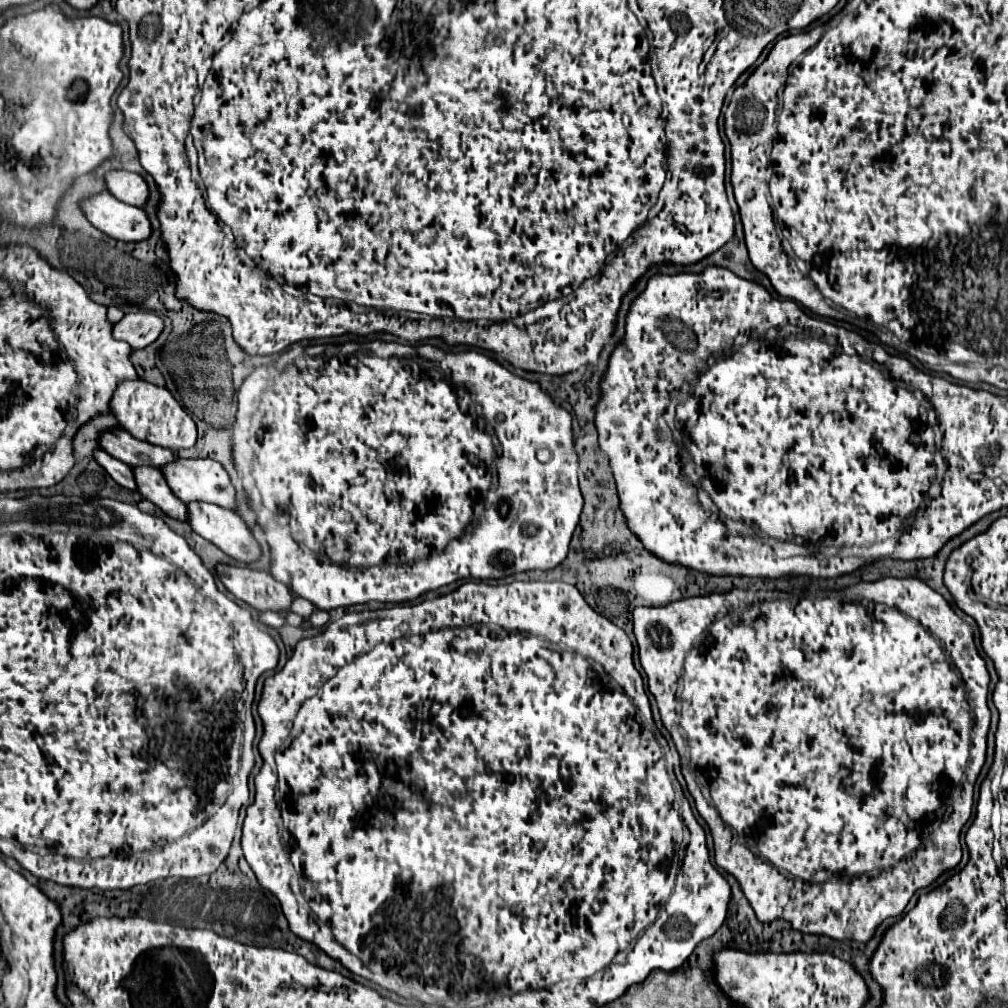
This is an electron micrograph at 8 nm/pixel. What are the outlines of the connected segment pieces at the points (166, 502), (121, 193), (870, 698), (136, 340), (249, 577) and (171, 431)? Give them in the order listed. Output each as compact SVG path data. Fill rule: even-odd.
M133 468L133 472L135 472L135 480L137 480L137 486L143 498L159 506L167 516L175 520L181 520L181 522L189 520L187 504L175 498L175 494L171 492L159 468Z
M109 170L105 174L105 188L117 200L139 208L145 204L149 196L145 180L139 174L133 174L127 170Z
M891 576L875 582L859 582L841 592L825 594L823 598L799 598L799 594L779 590L731 590L727 594L681 598L659 608L635 608L633 622L639 660L647 674L649 692L655 696L661 712L663 726L669 730L681 758L689 758L687 754L691 754L697 786L703 788L701 794L695 794L695 806L711 830L715 862L735 876L759 922L787 920L795 930L805 934L869 942L883 920L895 918L905 910L917 890L927 888L941 874L959 866L963 854L959 834L969 820L974 784L985 764L991 722L987 690L991 678L985 660L975 648L973 628L953 612L951 604L939 592L917 578ZM679 680L683 686L677 694ZM675 712L679 714L677 728Z
M109 306L109 320L115 324L113 336L116 340L127 342L132 349L141 349L153 343L163 332L163 318L149 312L123 314L117 306Z
M223 566L217 568L221 582L225 588L235 594L239 600L247 602L257 610L289 610L293 602L291 590L275 580L269 572L251 570L251 568L235 568Z
M127 382L119 384L115 396L111 400L113 416L121 422L121 426L135 438L145 440L149 444L157 444L177 452L179 448L191 448L197 440L197 428L191 416L181 408L181 404L171 396L167 388L147 384L147 382Z

